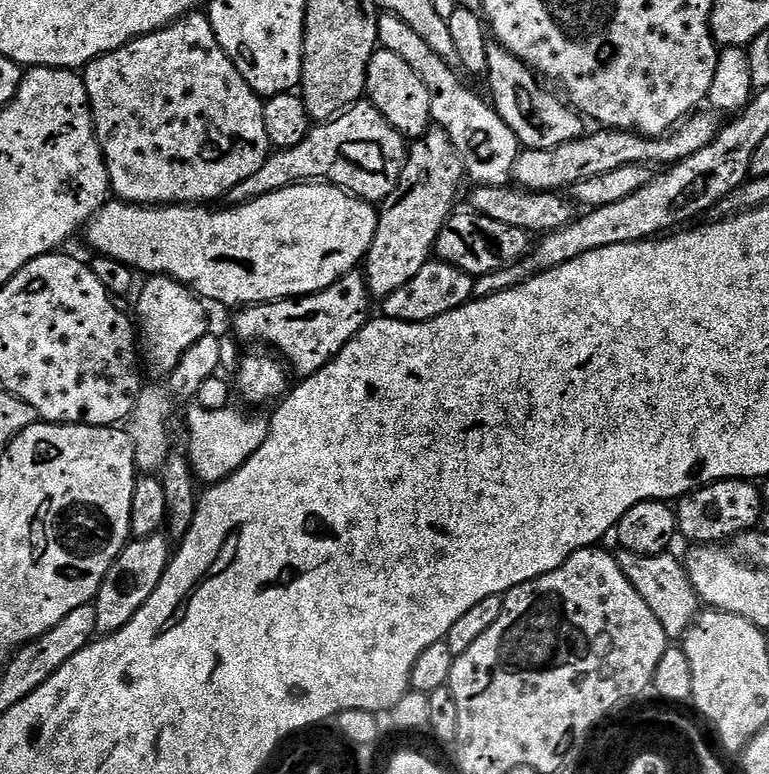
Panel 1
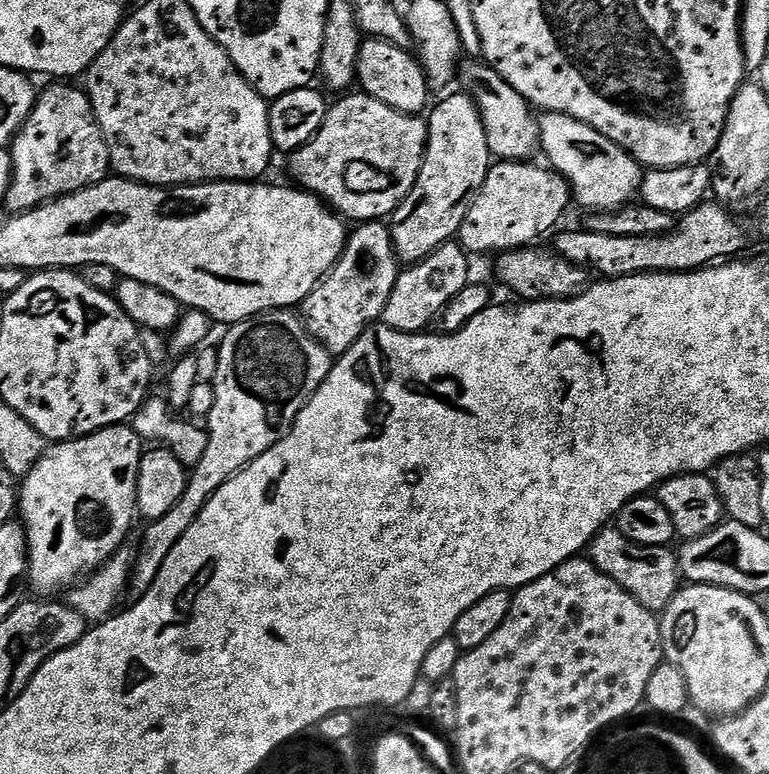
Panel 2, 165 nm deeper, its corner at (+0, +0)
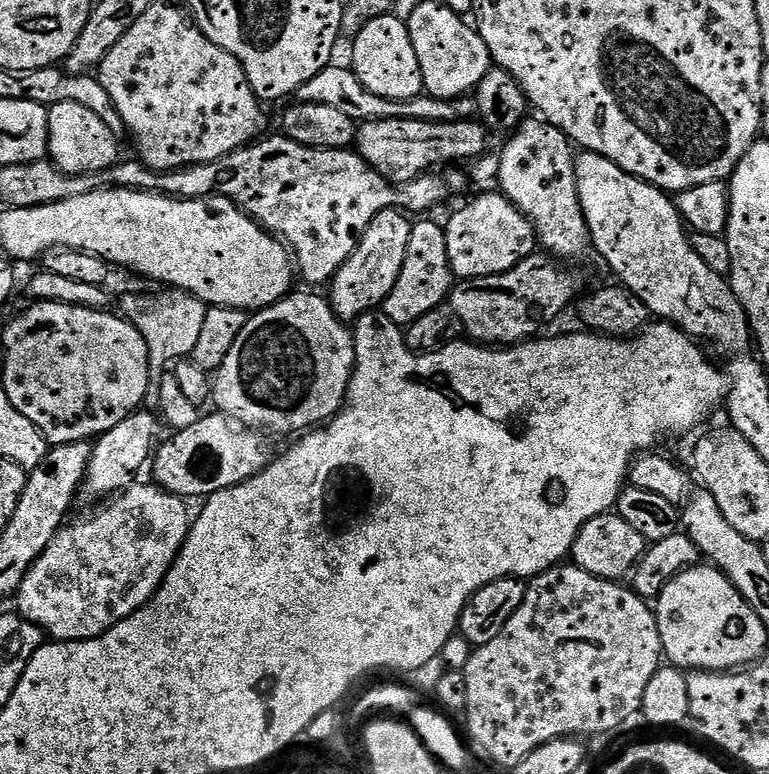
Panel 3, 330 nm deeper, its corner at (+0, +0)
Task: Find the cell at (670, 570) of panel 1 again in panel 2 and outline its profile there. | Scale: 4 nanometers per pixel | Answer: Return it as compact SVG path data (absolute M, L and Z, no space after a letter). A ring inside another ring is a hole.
M609 526L603 528L592 540L591 552L592 564L653 614L663 614L682 587L680 557L671 547L663 544L639 544L626 538L619 527Z

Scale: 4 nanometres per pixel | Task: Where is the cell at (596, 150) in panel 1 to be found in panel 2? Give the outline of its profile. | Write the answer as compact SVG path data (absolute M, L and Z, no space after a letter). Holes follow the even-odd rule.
M502 160L488 169L486 182L482 182L476 191L458 233L459 243L469 253L499 254L512 248L526 248L535 245L539 236L546 235L548 231L551 233L557 227L555 224L563 218L568 203L573 203L572 188L560 173L543 163L536 163Z

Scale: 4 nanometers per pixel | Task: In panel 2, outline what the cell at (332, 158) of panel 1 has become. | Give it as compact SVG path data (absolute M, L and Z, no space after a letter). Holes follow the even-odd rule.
M344 94L339 97L337 104L333 103L329 107L326 114L326 122L322 126L322 130L318 130L318 134L314 134L314 138L310 142L306 142L306 146L302 146L298 151L291 153L287 157L288 168L292 171L292 176L297 185L305 192L311 192L313 196L319 196L321 200L327 202L341 217L347 218L349 221L355 222L380 222L385 218L391 217L396 211L396 207L404 201L406 194L410 194L410 190L414 186L414 182L418 178L418 174L422 170L422 162L426 154L428 146L428 121L416 114L399 112L390 106L386 106L386 102L378 102L378 98L367 94L359 94L360 96L348 96L352 94Z

